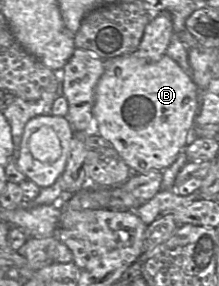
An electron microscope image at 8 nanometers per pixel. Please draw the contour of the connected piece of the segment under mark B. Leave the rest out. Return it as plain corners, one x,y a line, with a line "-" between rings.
135,52
104,61
104,64
104,72
95,89
93,131
114,147
133,173
165,170
176,161
186,146
189,131
195,126
201,100
198,87
166,54
160,60
150,62

